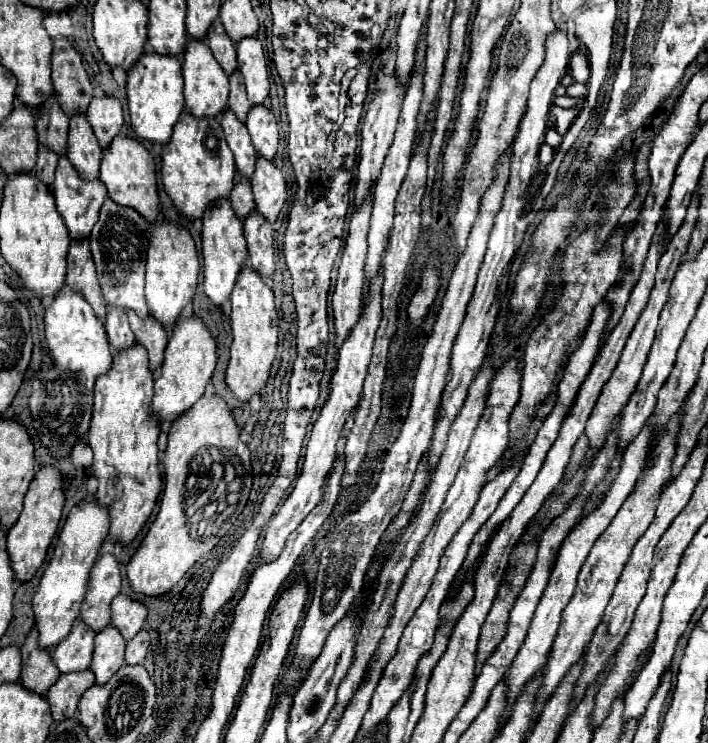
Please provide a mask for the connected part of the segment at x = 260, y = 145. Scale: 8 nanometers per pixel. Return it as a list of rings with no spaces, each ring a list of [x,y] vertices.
[[[263,105],[251,107],[245,125],[249,129],[255,151],[263,159],[273,161],[275,153],[277,153],[277,143],[279,143],[279,131],[277,131],[277,121],[275,121],[273,113],[269,109],[265,109]]]

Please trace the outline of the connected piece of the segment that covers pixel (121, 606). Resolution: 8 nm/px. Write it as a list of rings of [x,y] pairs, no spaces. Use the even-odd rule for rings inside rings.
[[[117,595],[111,603],[111,625],[119,629],[125,641],[131,641],[147,619],[147,609],[143,603],[131,601],[125,595]]]

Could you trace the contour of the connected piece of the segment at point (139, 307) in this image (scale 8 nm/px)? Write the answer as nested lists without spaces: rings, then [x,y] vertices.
[[[105,199],[99,213],[99,221],[91,231],[89,247],[97,267],[97,279],[107,307],[119,307],[125,313],[135,311],[141,319],[147,319],[149,309],[143,295],[145,261],[147,261],[147,247],[149,247],[147,221],[137,211],[129,207],[121,207],[111,199]]]

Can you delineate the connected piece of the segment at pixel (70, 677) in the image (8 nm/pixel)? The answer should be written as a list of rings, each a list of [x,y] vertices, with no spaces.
[[[87,671],[79,673],[65,673],[57,679],[57,683],[47,691],[47,703],[55,721],[75,717],[77,703],[87,687],[95,685],[95,675]]]

